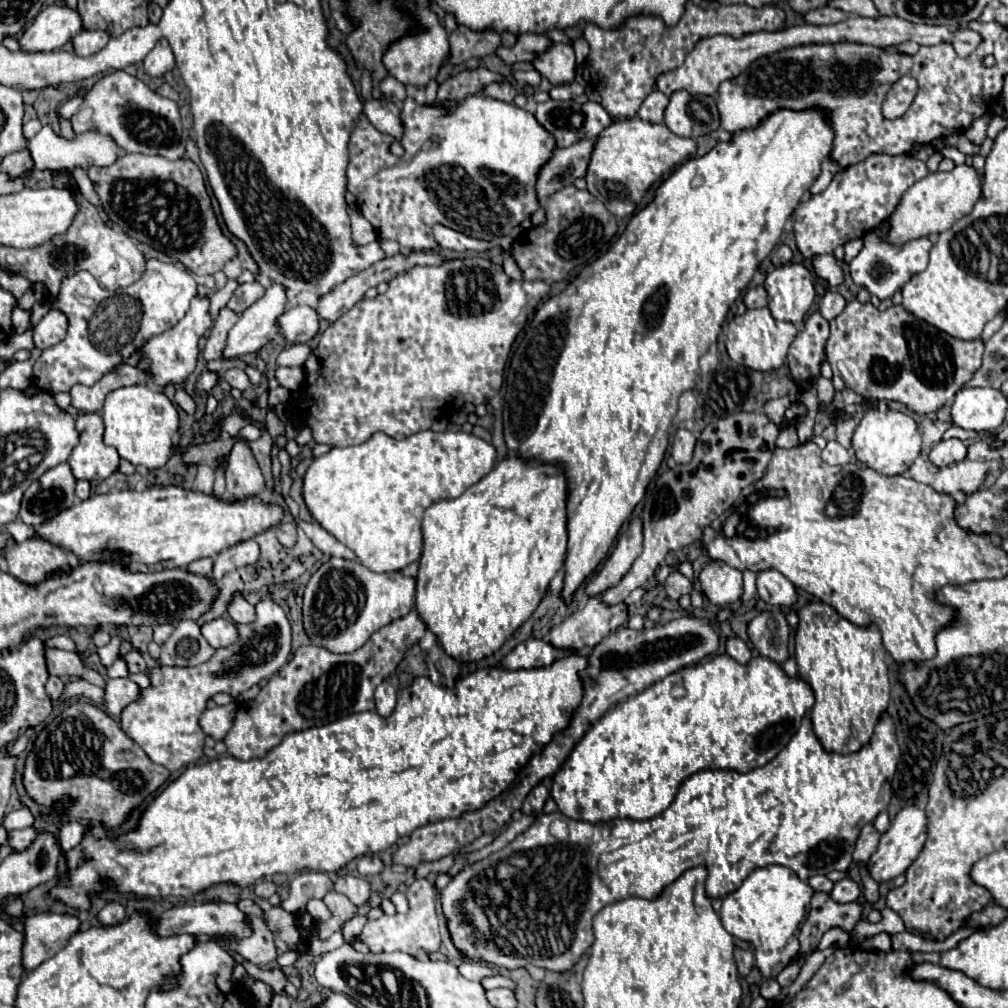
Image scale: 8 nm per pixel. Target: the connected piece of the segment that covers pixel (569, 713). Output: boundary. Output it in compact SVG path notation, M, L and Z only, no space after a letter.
M566 653L566 657L556 659L548 667L538 667L538 669L502 669L502 667L486 667L470 673L464 679L458 679L454 687L440 687L434 685L428 677L416 677L408 689L402 691L398 697L396 709L390 717L380 717L376 711L364 711L364 713L354 713L344 719L338 719L334 723L322 725L322 727L312 727L306 731L290 733L282 739L278 747L268 751L266 757L262 759L250 759L250 761L240 761L230 755L222 755L204 765L190 765L174 783L170 783L156 799L154 803L144 811L140 817L138 831L132 831L128 835L122 835L116 843L110 839L94 839L86 835L82 843L66 853L68 861L68 875L66 879L60 879L60 883L50 891L52 897L60 899L62 903L76 907L76 909L88 909L88 893L92 891L104 891L104 879L112 879L116 883L118 893L136 893L142 897L190 897L196 895L198 891L214 885L214 883L236 883L240 887L254 885L254 881L274 875L274 873L286 873L294 875L298 871L310 869L310 871L340 871L346 867L352 859L366 855L366 853L380 853L388 847L392 847L400 837L410 835L414 829L436 823L442 819L454 819L470 811L478 811L484 807L488 801L496 799L500 793L504 793L514 781L516 775L526 763L540 753L556 733L562 733L564 729L570 727L570 721L576 713L576 709L582 703L584 697L584 683L580 677L580 671L588 667L588 657L580 653Z

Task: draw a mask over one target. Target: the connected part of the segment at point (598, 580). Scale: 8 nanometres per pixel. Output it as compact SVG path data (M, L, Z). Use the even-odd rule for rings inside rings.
M630 519L628 529L616 541L612 555L588 581L586 593L590 597L596 597L604 593L608 587L614 587L616 583L620 583L620 579L630 571L632 563L640 555L640 547L642 547L642 523L640 519Z

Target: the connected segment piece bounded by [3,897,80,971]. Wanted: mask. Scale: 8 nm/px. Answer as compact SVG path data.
M14 897L3 903L5 911L10 916L21 920L25 925L24 945L22 945L22 967L26 971L36 969L40 963L44 963L46 959L50 959L52 955L56 955L56 951L60 951L60 947L64 947L68 943L68 939L78 931L80 921L72 915L34 915L29 918L22 915L22 900L20 897Z

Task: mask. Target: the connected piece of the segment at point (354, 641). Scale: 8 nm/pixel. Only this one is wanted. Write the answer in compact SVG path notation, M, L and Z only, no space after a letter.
M332 557L326 561L308 581L304 591L304 629L314 645L326 647L332 653L352 653L358 647L362 647L370 635L384 625L402 619L410 613L414 607L414 593L416 593L416 579L406 577L400 571L396 573L374 573L368 567L364 567L358 559L338 559Z

